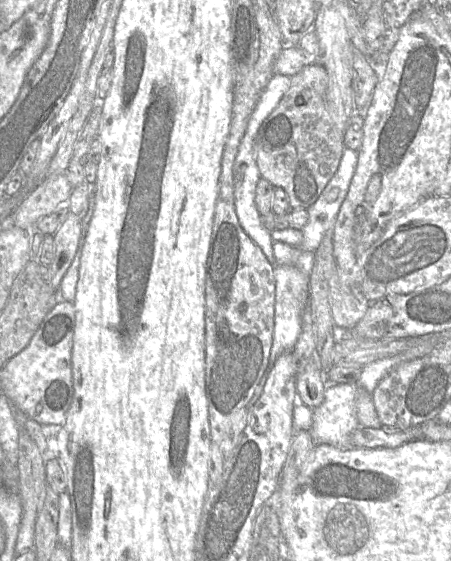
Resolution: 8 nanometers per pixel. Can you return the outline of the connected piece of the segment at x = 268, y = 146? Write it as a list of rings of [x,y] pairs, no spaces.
[[[308,63],[291,77],[288,91],[260,126],[253,143],[253,157],[261,178],[287,193],[290,209],[307,209],[314,204],[335,175],[345,149],[344,133],[339,131],[327,110],[328,76],[324,67]]]

